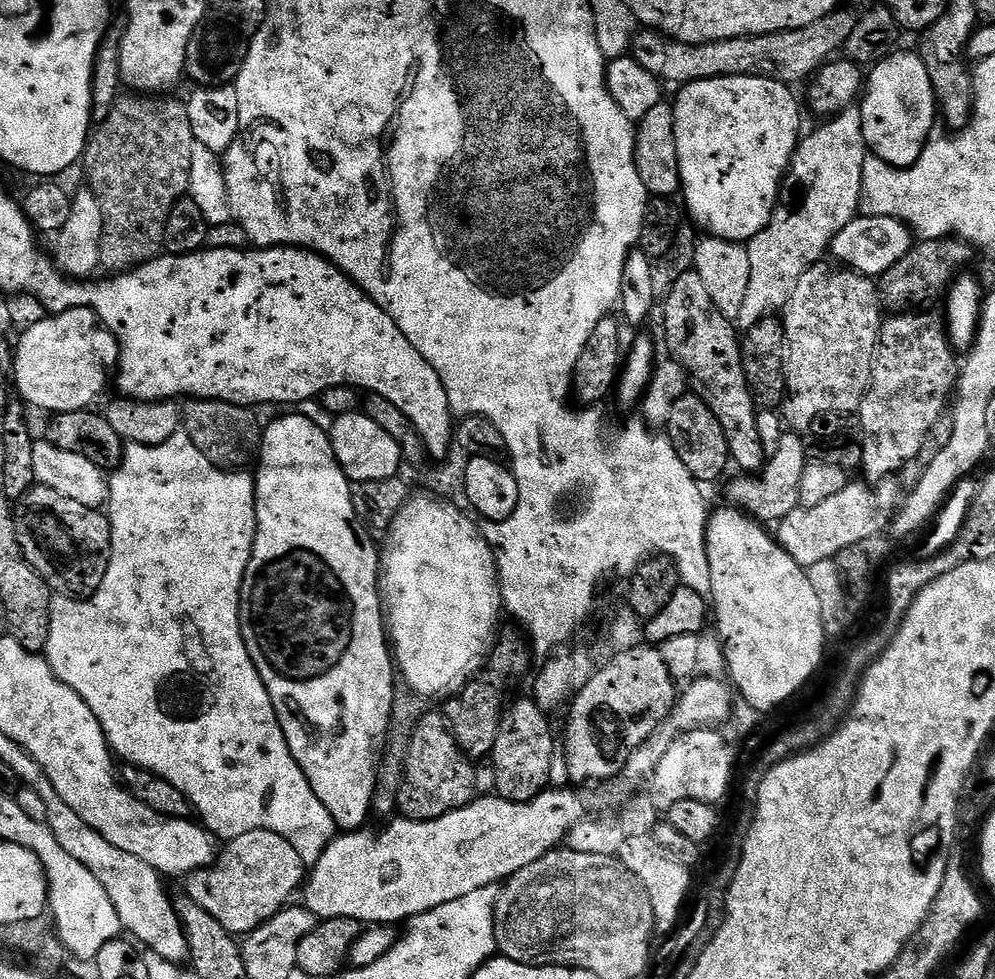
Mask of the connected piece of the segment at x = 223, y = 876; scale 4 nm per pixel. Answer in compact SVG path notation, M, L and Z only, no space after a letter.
M254 830L236 834L225 848L223 845L222 851L213 863L206 868L199 868L197 872L187 877L186 895L194 902L198 902L198 906L202 906L202 910L206 910L210 918L216 918L218 922L222 922L222 926L226 926L226 930L233 936L244 938L256 928L263 926L272 916L279 914L292 900L291 896L295 892L297 895L298 889L305 880L306 866L298 850L294 850L294 846L290 846L286 838L270 830Z

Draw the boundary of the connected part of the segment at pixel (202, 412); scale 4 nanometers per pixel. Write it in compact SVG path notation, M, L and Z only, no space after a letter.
M192 398L183 405L182 428L214 466L225 470L244 470L251 460L253 463L257 459L260 450L262 423L252 412L255 411L243 404Z

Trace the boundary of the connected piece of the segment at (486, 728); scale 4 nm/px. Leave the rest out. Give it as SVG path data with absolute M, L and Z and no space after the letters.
M511 626L499 633L494 647L478 675L469 680L460 692L447 697L442 715L452 729L452 737L469 760L477 762L484 757L491 757L494 742L498 742L498 730L504 720L504 713L513 699L516 687L533 671L534 653L532 645L519 627Z

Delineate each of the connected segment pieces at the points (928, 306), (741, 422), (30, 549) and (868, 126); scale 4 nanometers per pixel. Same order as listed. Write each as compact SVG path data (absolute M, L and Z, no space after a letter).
M945 238L943 240L920 240L913 243L911 250L906 254L906 258L898 258L890 270L886 270L878 278L878 291L883 311L888 314L899 314L901 312L922 312L935 309L936 303L943 301L948 295L948 290L957 276L965 271L964 268L972 260L974 249L971 244L955 238Z
M694 270L684 272L672 284L672 289L668 292L668 297L663 297L662 312L664 308L664 340L668 343L671 359L678 361L684 367L684 373L688 375L690 388L695 395L710 406L714 418L718 418L718 426L722 426L722 434L726 434L726 446L731 463L740 467L739 471L744 474L756 474L764 467L766 457L762 438L758 435L758 418L756 417L758 405L746 378L746 370L742 362L741 337L734 327L733 321L727 320L720 313L718 306L714 306L714 298L710 298L702 278Z
M35 487L15 505L18 546L56 596L93 596L106 578L112 557L112 523L101 509L62 498L58 490Z
M901 50L885 58L881 64L875 65L867 73L858 107L862 118L865 149L892 168L914 166L914 162L918 162L922 150L928 145L929 136L933 135L935 128L932 127L938 124L938 105L930 82L930 74L926 74L924 60L915 51Z

